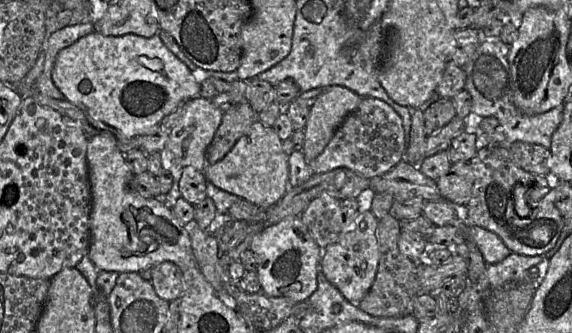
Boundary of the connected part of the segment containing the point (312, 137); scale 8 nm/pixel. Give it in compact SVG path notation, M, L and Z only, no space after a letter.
M329 86L310 107L304 128L303 154L309 165L320 155L343 120L359 105L362 97L343 86Z

